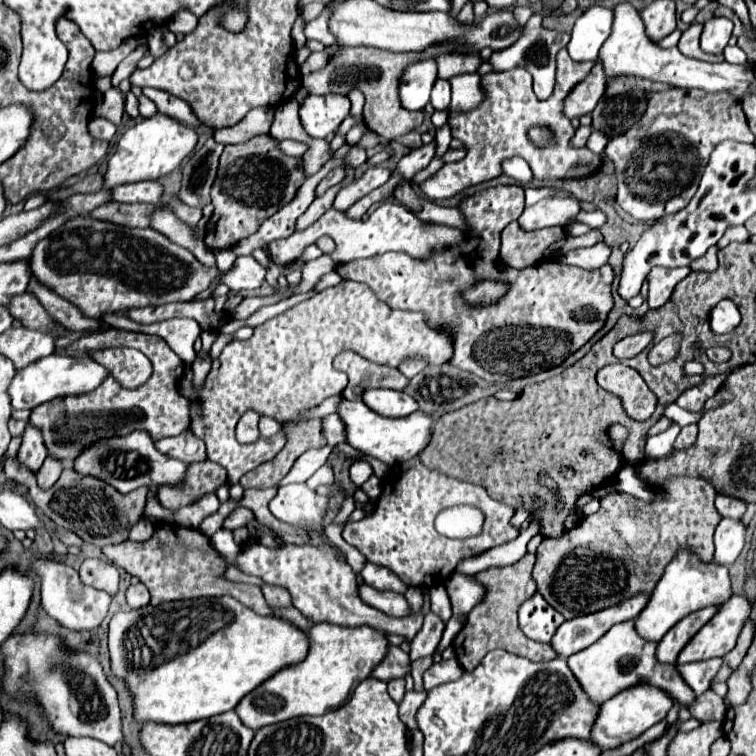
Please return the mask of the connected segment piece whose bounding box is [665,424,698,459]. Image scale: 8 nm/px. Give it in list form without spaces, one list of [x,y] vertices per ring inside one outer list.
[[[689,424],[687,427],[683,427],[683,429],[681,429],[681,433],[679,433],[679,437],[677,437],[677,439],[675,439],[675,443],[673,443],[673,451],[671,451],[669,455],[665,455],[665,459],[669,459],[675,451],[681,451],[681,449],[691,447],[691,443],[695,443],[695,437],[697,437],[697,434],[697,424]]]

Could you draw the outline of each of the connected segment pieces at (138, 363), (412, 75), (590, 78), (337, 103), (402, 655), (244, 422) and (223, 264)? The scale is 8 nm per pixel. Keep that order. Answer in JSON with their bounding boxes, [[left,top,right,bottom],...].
[[93,348,151,387],[399,59,437,111],[565,61,607,119],[299,95,349,137],[373,647,411,681],[237,411,259,443],[215,251,237,275]]

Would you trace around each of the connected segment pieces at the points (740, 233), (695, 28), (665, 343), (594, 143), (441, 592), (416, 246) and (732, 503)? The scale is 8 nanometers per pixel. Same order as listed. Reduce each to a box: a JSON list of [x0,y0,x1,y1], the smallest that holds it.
[[717,225,749,247],[677,23,724,63],[649,335,683,365],[587,131,607,153],[429,587,451,621],[267,201,465,267],[715,493,747,519]]

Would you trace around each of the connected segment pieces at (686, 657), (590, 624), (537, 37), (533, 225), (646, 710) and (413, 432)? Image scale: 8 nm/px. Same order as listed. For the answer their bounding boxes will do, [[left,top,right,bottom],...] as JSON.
[[677,595,751,661],[551,593,649,657],[489,15,569,97],[519,197,579,229],[591,683,675,749],[339,401,435,465]]

